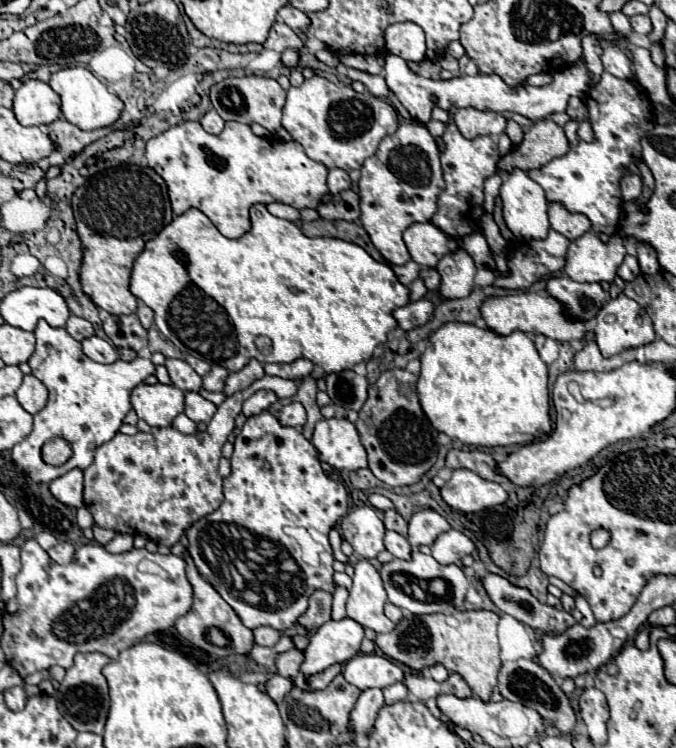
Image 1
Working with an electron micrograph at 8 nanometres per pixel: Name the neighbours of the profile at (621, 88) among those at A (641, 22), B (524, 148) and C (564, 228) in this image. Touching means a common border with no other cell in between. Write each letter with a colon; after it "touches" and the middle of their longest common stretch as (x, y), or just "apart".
A: apart
B: touches (549, 161)
C: touches (574, 212)

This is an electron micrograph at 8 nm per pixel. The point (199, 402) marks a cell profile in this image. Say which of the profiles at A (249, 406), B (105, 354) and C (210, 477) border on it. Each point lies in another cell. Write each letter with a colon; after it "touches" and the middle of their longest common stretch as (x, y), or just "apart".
A: apart
B: apart
C: touches (214, 414)

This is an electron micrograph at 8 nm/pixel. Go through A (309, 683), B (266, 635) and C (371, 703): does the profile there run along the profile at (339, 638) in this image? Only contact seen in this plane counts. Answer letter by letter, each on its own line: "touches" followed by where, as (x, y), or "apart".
A: touches (312, 674)
B: apart
C: apart

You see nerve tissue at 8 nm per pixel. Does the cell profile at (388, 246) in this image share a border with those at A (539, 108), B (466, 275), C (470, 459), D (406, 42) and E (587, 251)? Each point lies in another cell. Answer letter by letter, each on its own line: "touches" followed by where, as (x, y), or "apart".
A: touches (418, 122)
B: apart
C: apart
D: apart
E: apart

